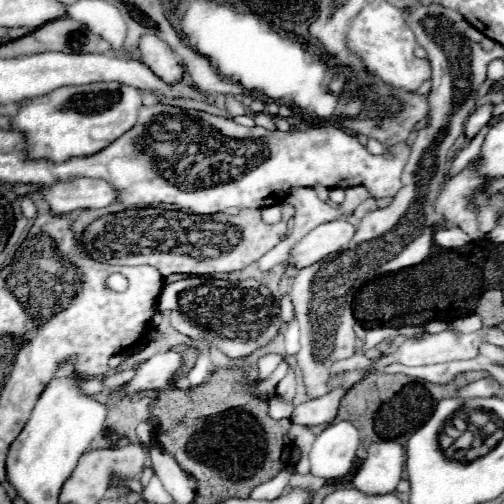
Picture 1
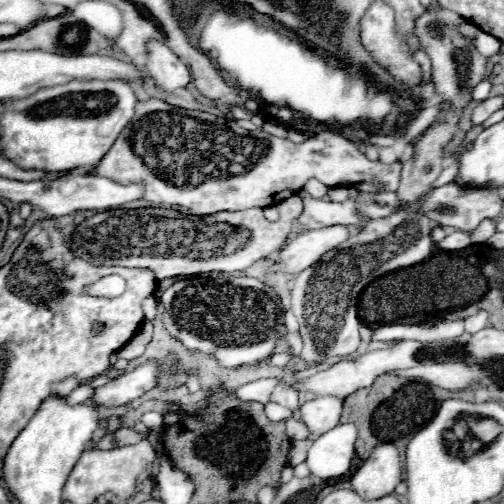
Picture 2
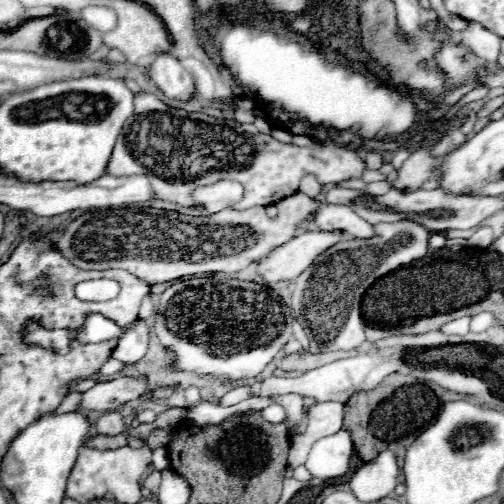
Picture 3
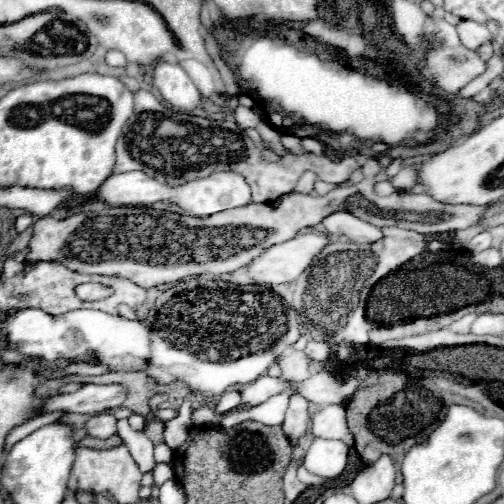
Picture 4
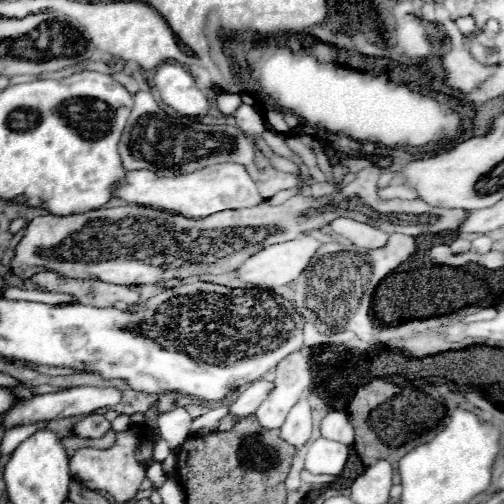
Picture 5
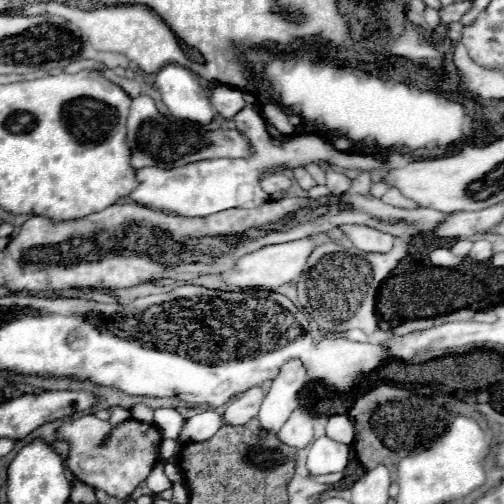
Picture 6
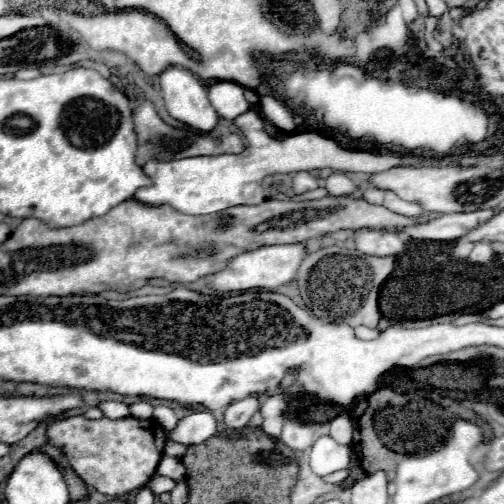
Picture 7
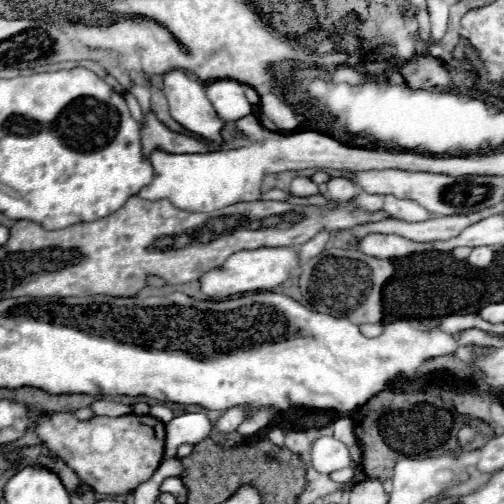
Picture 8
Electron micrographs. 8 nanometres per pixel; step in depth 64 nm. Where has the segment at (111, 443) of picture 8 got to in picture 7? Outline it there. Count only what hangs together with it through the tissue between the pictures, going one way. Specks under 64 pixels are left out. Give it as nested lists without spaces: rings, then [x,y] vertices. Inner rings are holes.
[[[84,416],[60,418],[48,426],[48,438],[54,446],[60,446],[68,458],[72,470],[92,488],[108,496],[124,496],[144,486],[164,454],[166,434],[154,420],[122,418],[122,420],[88,420]]]

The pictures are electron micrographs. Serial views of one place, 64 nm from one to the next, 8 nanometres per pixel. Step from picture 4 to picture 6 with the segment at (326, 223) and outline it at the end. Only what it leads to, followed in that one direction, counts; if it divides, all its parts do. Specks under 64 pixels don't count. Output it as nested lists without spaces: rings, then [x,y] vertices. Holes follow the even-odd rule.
[[[342,224],[338,226],[348,238],[350,242],[362,250],[362,252],[388,252],[392,248],[394,236],[380,232],[376,228],[370,226],[360,226],[360,224]]]

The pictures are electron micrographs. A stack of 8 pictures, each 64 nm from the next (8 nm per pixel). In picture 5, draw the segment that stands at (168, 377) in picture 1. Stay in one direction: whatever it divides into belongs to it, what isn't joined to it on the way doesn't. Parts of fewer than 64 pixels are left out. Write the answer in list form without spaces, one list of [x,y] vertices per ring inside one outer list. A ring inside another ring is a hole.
[[[80,386],[80,388],[70,388],[64,392],[52,392],[52,394],[40,394],[40,396],[32,396],[30,400],[22,400],[20,404],[16,404],[16,408],[12,408],[2,422],[12,428],[18,424],[28,424],[28,422],[38,422],[38,420],[56,420],[56,418],[64,418],[64,416],[80,416],[80,414],[94,414],[98,410],[104,408],[112,408],[120,402],[122,392],[118,388],[96,388],[96,386]]]

